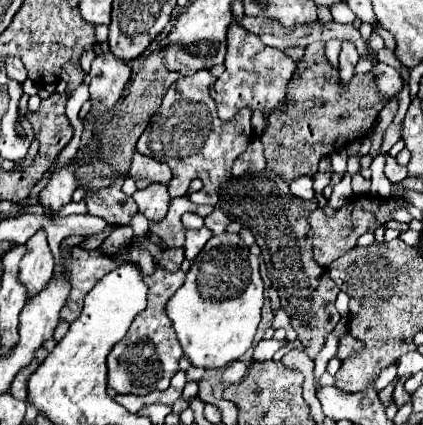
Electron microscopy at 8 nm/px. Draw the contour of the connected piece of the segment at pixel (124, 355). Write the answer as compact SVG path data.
M156 265L152 275L142 275L148 285L148 307L144 313L136 315L132 327L124 335L116 347L112 347L106 365L108 365L108 387L116 393L132 393L132 395L148 395L154 389L168 389L170 379L178 371L178 361L182 357L182 347L176 339L176 331L172 331L172 323L166 315L166 303L170 297L182 287L184 273L170 273Z

